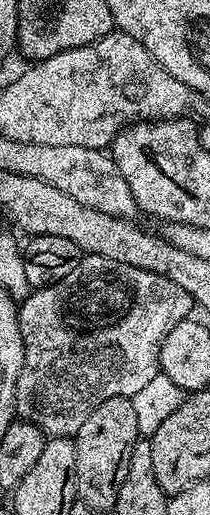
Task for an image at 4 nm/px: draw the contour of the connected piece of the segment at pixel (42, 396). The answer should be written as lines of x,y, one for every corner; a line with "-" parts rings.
89,253
81,256
78,267
71,275
63,277
61,281
53,281
51,285
33,288
29,297
25,297
19,302
18,312
22,343
24,344
24,358
22,359
22,371
18,375
16,384
17,414
23,420
32,421
49,438
75,438
76,432
82,427
82,423
86,423
90,411
94,411
94,407
98,407
98,403
111,397
133,397
135,393
142,391
142,387
146,387
146,383
150,383
150,379
156,377
156,374
160,372
160,348
166,335
170,335
170,331
174,331
174,327
178,327
178,323
189,320
193,316
192,309
194,310
192,296
186,291
182,291
182,287
178,287
178,283
174,283
162,275
154,275
150,271
142,271
138,267
130,267
126,263
118,263
118,259
106,259
102,255

